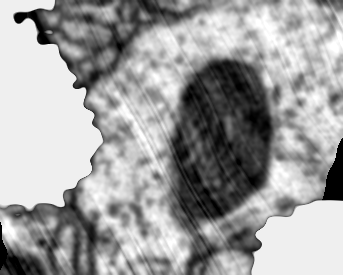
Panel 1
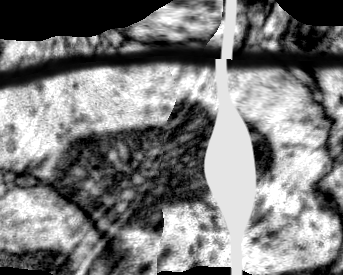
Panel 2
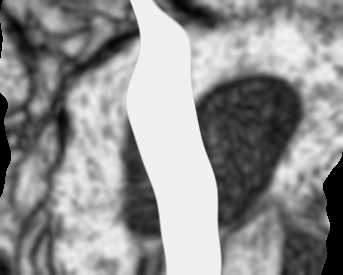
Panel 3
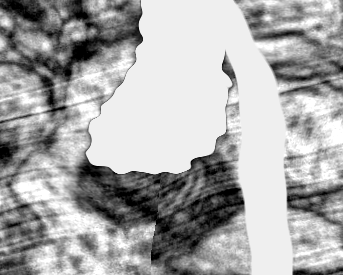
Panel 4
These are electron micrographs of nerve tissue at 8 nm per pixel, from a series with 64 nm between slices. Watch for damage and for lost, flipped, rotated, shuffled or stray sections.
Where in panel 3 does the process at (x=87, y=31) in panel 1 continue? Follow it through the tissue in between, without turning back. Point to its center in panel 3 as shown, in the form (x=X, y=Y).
(x=55, y=21)

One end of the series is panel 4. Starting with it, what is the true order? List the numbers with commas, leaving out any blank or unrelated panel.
4, 2, 3, 1

